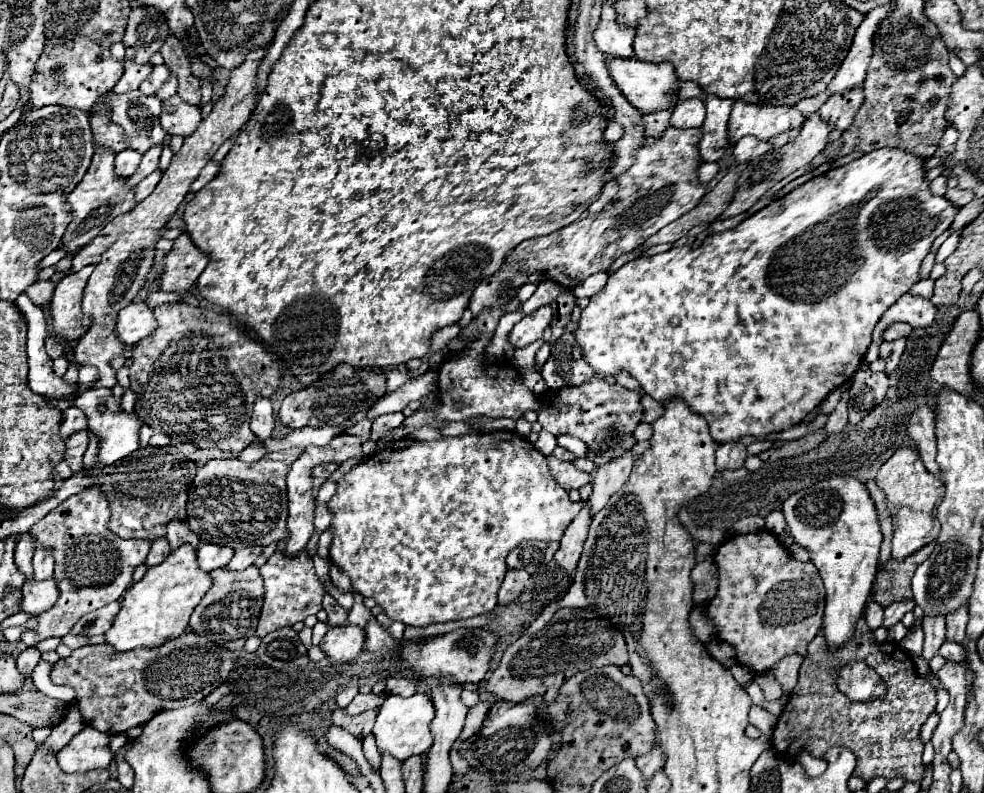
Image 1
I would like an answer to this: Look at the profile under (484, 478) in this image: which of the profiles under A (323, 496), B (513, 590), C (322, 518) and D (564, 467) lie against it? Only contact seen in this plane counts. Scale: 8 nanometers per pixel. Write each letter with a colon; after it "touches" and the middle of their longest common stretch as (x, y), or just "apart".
A: touches (334, 493)
B: touches (500, 586)
C: touches (330, 515)
D: touches (552, 476)

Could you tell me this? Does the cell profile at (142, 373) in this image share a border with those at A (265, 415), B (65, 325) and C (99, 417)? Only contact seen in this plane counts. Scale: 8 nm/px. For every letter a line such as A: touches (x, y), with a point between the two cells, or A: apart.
A: touches (252, 411)
B: apart
C: touches (138, 417)

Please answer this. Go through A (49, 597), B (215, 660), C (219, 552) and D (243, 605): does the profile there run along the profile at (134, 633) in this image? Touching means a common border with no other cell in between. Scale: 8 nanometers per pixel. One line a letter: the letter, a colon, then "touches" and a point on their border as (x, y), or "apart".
A: apart
B: touches (141, 647)
C: touches (197, 563)
D: touches (202, 597)

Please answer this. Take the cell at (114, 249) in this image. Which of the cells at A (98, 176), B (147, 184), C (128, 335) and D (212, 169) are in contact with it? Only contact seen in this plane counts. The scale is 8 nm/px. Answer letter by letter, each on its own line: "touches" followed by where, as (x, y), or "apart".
A: touches (104, 226)
B: touches (153, 190)
C: touches (114, 325)
D: touches (198, 175)

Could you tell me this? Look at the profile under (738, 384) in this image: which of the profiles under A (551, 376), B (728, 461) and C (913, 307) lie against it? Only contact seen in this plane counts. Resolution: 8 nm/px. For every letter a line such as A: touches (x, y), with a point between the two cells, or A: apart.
A: touches (583, 354)
B: touches (730, 442)
C: touches (880, 318)

